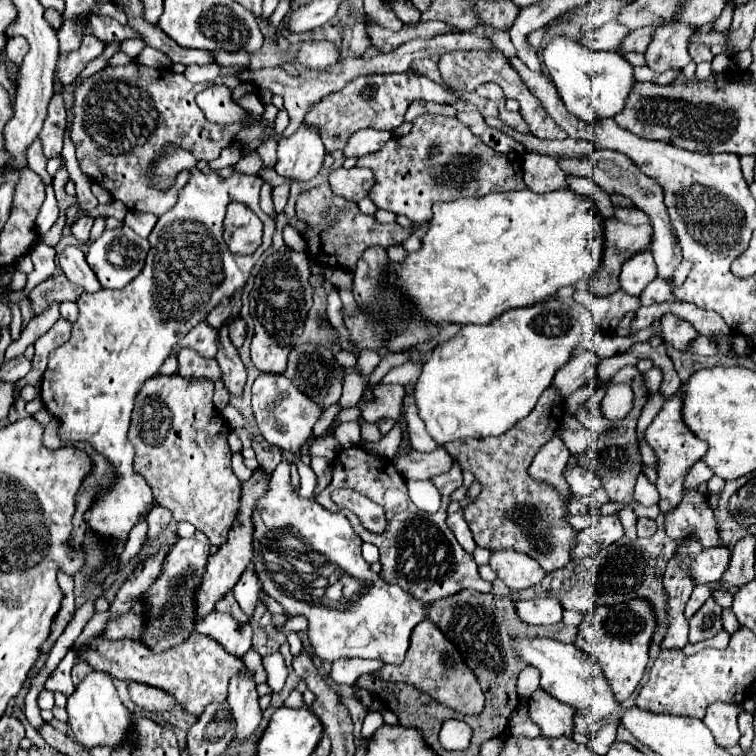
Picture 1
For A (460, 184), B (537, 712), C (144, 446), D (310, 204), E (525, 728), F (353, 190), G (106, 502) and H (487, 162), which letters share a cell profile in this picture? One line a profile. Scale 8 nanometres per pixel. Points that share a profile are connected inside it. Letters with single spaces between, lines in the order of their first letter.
A H
B
C
D
E
F
G

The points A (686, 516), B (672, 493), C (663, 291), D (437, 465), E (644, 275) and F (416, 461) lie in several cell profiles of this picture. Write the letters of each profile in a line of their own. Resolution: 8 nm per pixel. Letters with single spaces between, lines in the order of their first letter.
A
B
C
D F
E

